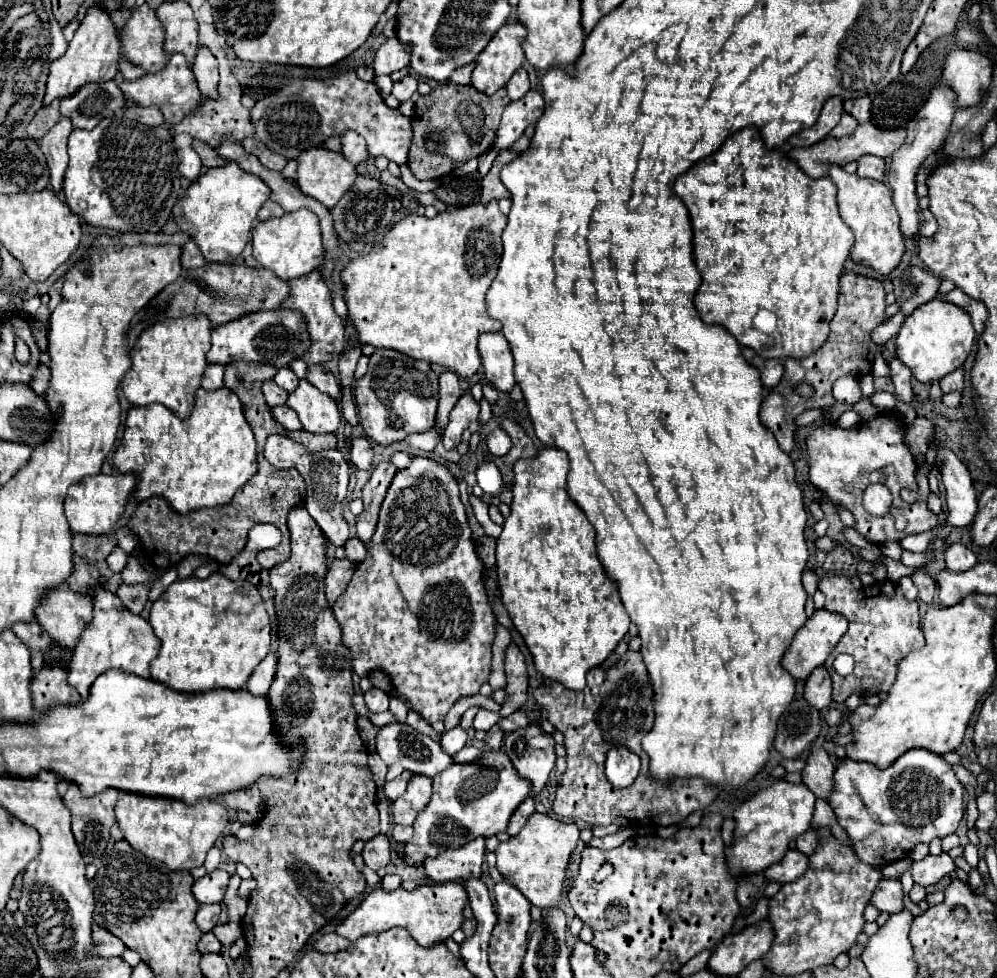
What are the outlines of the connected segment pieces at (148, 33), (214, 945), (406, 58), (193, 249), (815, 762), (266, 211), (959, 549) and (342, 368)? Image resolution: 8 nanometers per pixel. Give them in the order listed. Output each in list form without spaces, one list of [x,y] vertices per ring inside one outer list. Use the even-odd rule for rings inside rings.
[[[147,4],[133,10],[121,32],[121,52],[129,62],[141,66],[145,72],[161,72],[167,66],[165,54],[165,30],[157,20],[155,10]]]
[[[207,932],[207,934],[199,940],[197,948],[199,948],[203,954],[207,954],[207,952],[221,952],[221,942],[219,942],[211,932]]]
[[[393,36],[377,50],[373,70],[375,70],[375,76],[391,74],[407,68],[409,62],[411,62],[411,44],[405,44],[397,36]]]
[[[195,242],[183,244],[183,268],[201,268],[205,266],[205,258],[199,252],[199,246]]]
[[[823,748],[811,750],[807,766],[803,768],[801,774],[803,774],[803,784],[807,784],[807,788],[811,788],[811,792],[817,798],[829,802],[835,788],[835,766]]]
[[[267,200],[267,202],[263,204],[263,208],[259,210],[259,220],[277,218],[277,216],[283,216],[283,214],[285,214],[285,210],[283,210],[279,204],[275,204],[273,200]]]
[[[951,544],[945,550],[945,562],[947,562],[947,570],[951,572],[967,572],[973,566],[977,566],[977,556],[971,548],[963,544]]]
[[[353,346],[343,352],[339,360],[339,372],[341,372],[341,384],[345,388],[345,396],[349,396],[351,386],[353,386],[353,372],[357,366],[357,360],[361,358],[361,346]]]

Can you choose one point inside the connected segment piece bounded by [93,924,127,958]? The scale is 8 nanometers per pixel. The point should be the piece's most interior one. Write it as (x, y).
(109, 945)

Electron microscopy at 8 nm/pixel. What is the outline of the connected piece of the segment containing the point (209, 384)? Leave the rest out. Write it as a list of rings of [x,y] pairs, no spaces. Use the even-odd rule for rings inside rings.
[[[209,364],[209,366],[207,366],[207,372],[205,372],[205,376],[203,376],[201,386],[203,386],[205,390],[221,388],[221,386],[223,386],[223,372],[225,372],[225,366],[223,366],[223,364]]]

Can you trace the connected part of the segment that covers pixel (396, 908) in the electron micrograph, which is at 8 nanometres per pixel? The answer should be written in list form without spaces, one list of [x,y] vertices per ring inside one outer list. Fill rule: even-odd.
[[[443,882],[443,884],[423,884],[417,886],[413,892],[397,888],[393,892],[385,892],[383,888],[373,890],[363,898],[355,912],[351,912],[343,924],[337,926],[337,934],[347,940],[357,940],[367,934],[379,934],[395,926],[403,926],[409,934],[423,946],[435,944],[437,940],[447,940],[461,924],[463,908],[467,902],[467,892],[459,882]]]

